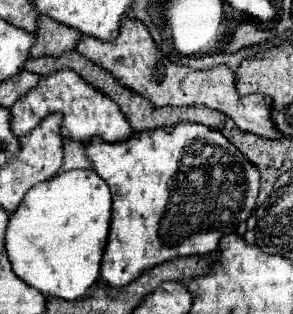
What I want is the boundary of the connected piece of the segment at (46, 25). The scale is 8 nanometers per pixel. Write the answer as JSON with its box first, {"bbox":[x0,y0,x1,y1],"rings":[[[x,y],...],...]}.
{"bbox":[30,16,82,56],"rings":[[[48,16],[38,18],[38,28],[36,28],[36,38],[38,42],[34,48],[30,48],[32,56],[58,56],[58,52],[68,52],[74,50],[76,42],[82,38],[82,34],[66,24],[54,22]]]}

